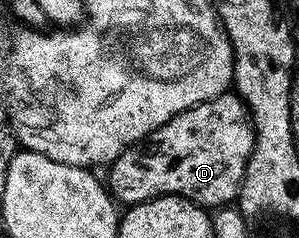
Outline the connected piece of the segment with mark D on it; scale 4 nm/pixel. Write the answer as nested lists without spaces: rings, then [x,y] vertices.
[[[236,94],[219,96],[211,104],[200,104],[174,118],[159,132],[152,133],[147,143],[137,144],[135,148],[123,152],[110,168],[111,195],[124,206],[149,204],[151,200],[160,200],[163,196],[181,196],[205,210],[227,209],[239,201],[240,187],[244,185],[244,175],[255,145],[256,128],[252,125],[248,105]]]

